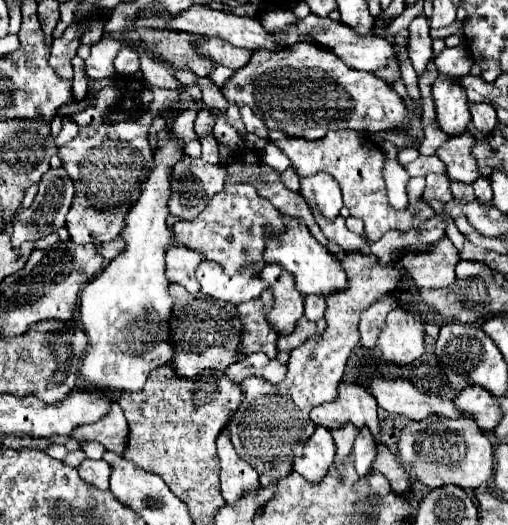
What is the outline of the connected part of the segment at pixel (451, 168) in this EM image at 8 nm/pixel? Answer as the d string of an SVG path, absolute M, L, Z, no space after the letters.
M467 132L461 136L449 136L445 146L439 146L435 156L445 162L447 178L453 182L465 182L473 184L479 178L475 158L471 156L471 146L475 144L475 138Z

